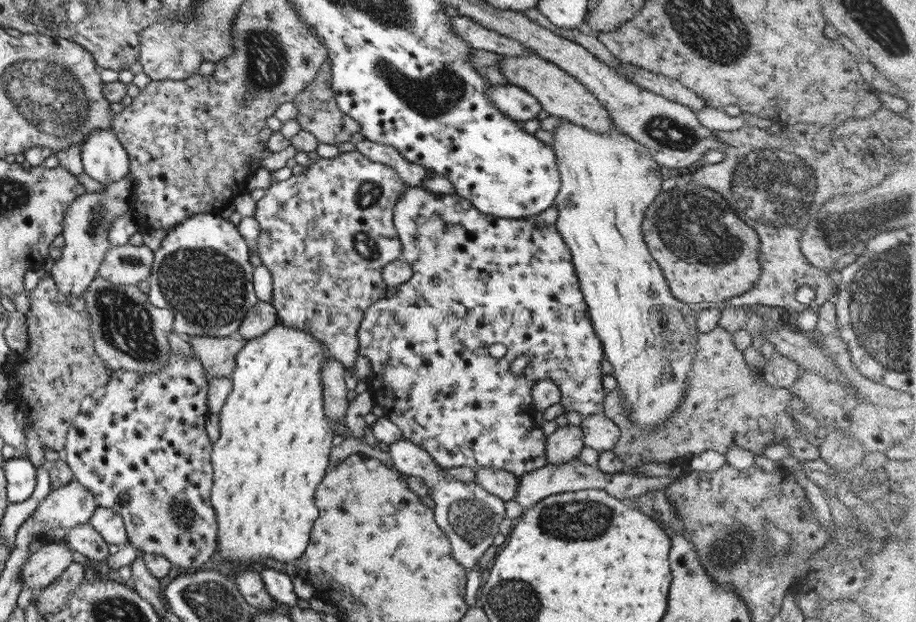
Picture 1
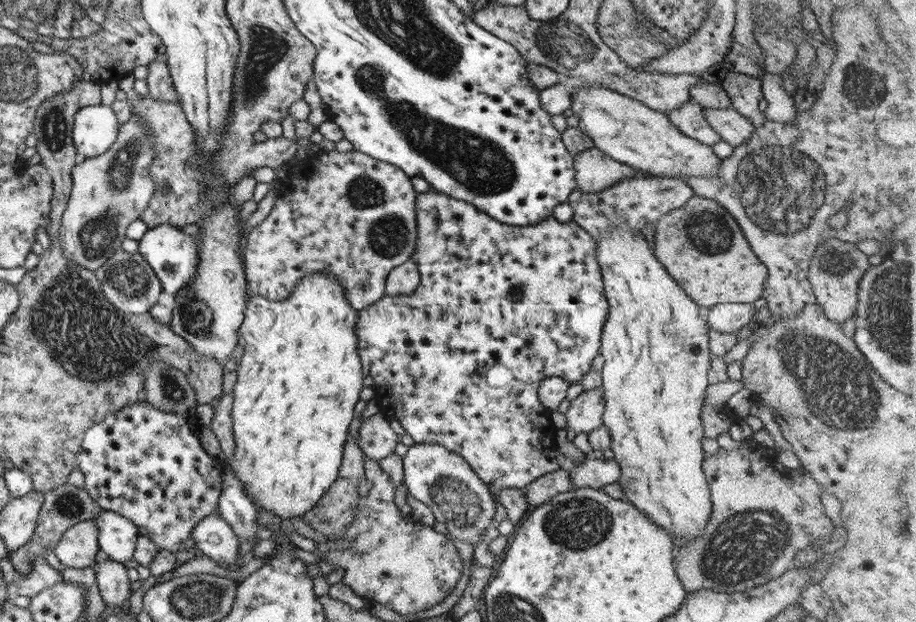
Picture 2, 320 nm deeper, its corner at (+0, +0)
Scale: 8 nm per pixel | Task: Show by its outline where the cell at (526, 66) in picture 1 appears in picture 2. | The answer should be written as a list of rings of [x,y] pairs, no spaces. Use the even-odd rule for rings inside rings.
[[[605,86],[578,88],[573,94],[569,109],[579,118],[578,127],[582,130],[595,147],[602,150],[613,160],[635,168],[638,172],[654,174],[679,179],[692,176],[693,178],[712,178],[718,174],[722,160],[715,156],[709,145],[683,136],[669,120],[665,113],[651,110],[627,95],[619,94]]]

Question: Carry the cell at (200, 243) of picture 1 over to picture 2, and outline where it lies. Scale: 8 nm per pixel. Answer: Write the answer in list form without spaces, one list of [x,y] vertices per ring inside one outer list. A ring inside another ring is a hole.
[[[162,223],[155,228],[148,228],[138,242],[138,253],[152,268],[162,290],[167,294],[174,295],[194,277],[198,263],[198,242],[196,242],[196,236],[183,233],[181,226]]]

